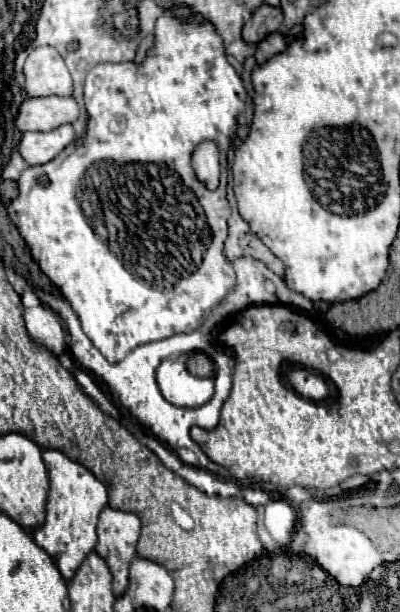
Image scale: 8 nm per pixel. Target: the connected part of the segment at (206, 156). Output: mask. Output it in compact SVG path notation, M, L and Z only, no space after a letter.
M204 141L195 148L191 164L201 184L209 190L219 186L219 150L213 141Z

